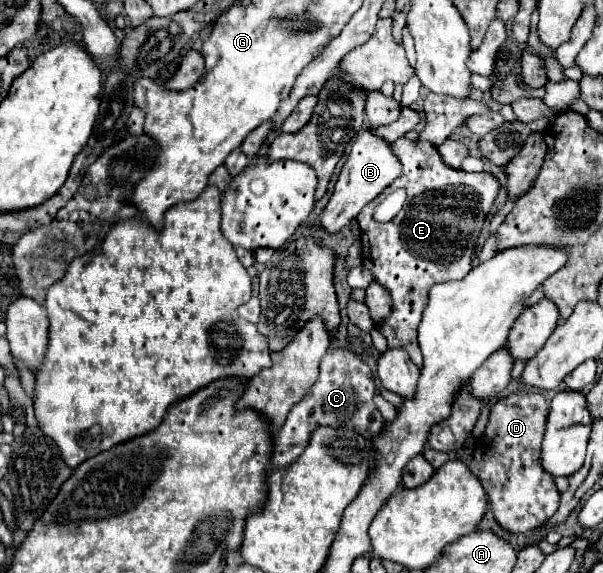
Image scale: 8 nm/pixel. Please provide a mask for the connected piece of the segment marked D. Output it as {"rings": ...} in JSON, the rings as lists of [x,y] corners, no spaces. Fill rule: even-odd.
{"rings":[[[540,391],[510,393],[492,405],[486,431],[472,455],[470,471],[482,481],[496,521],[512,533],[528,533],[542,527],[558,509],[560,491],[540,461],[546,419],[548,405]]]}

